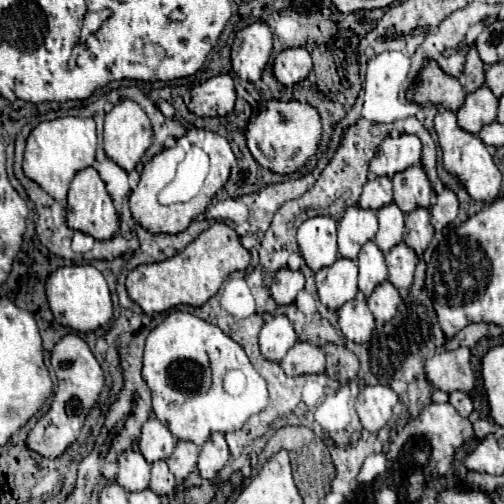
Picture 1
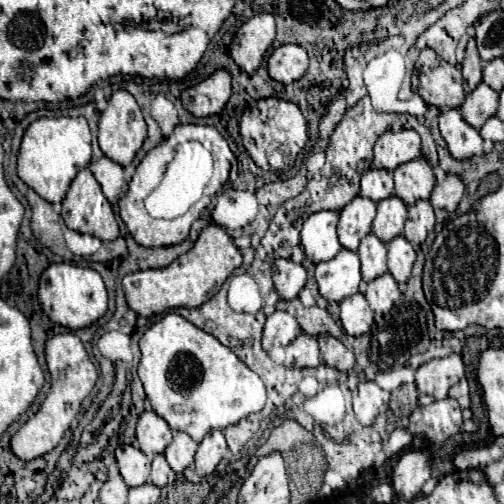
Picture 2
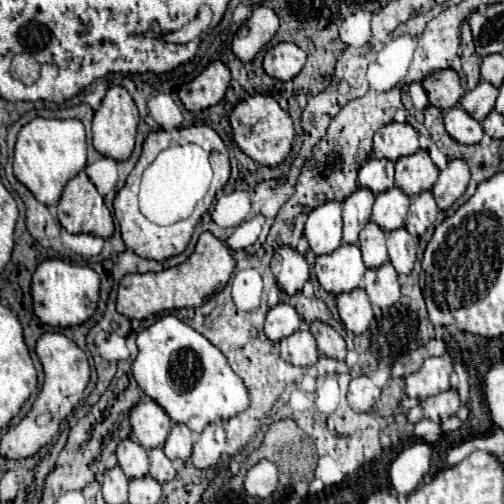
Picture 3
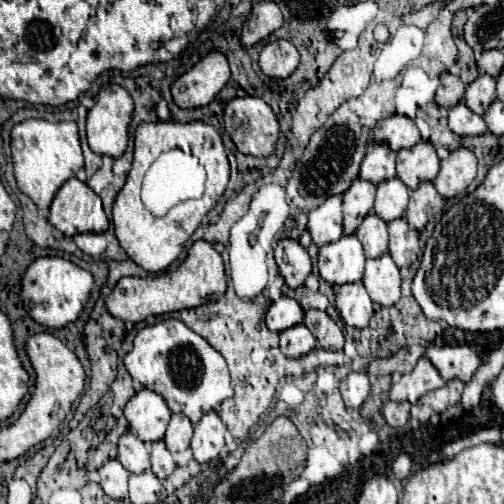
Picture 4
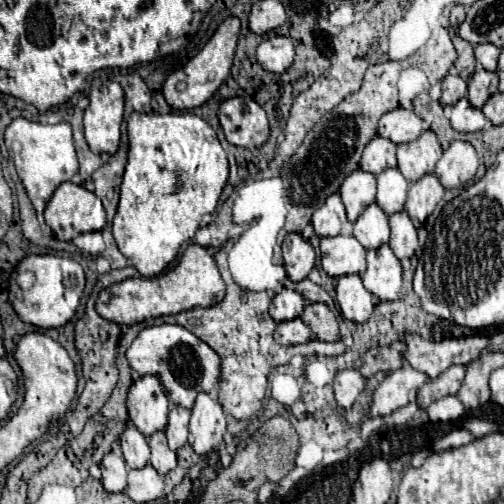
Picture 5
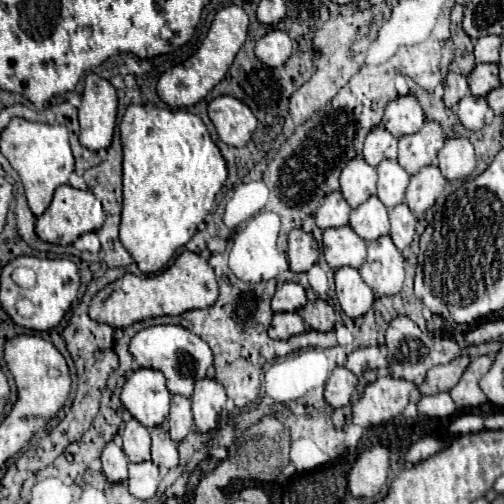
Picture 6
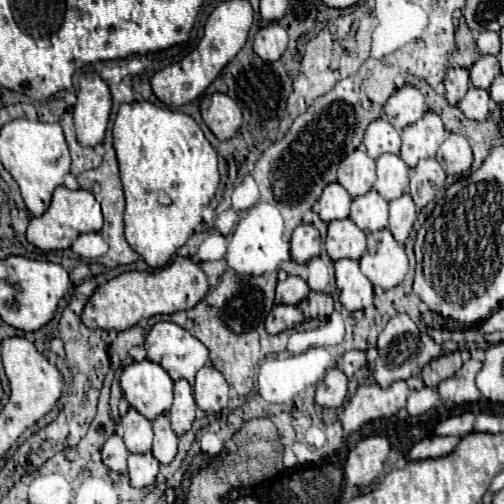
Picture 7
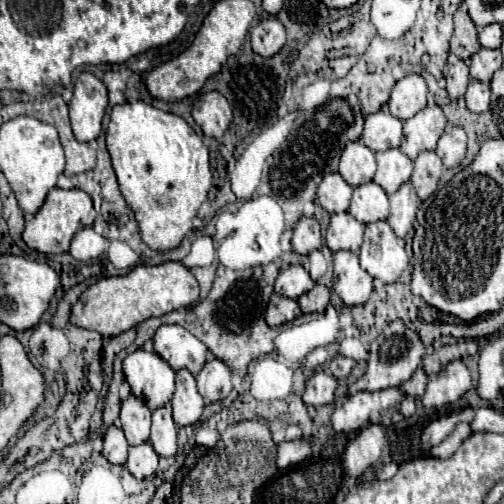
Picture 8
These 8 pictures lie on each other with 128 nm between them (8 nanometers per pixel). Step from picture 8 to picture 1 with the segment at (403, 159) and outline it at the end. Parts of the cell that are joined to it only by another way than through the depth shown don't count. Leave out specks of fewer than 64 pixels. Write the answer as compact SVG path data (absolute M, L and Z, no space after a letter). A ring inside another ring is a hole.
M392 202L386 204L384 208L378 210L378 232L374 242L378 244L378 248L386 254L392 246L402 242L402 234L404 234L404 212Z

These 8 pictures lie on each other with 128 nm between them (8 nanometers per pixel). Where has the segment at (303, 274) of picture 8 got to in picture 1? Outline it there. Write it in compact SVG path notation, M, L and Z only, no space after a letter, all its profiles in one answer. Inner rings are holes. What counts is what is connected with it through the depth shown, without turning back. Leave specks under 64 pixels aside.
M272 316L260 330L260 350L264 358L280 362L286 352L298 342L296 330L286 316Z

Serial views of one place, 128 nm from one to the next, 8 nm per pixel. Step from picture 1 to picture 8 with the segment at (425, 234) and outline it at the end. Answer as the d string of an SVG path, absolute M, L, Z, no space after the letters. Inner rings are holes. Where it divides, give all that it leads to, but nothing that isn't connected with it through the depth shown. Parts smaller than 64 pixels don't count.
M420 152L414 162L414 172L410 176L410 184L416 188L418 198L426 200L438 186L442 174L442 160L436 152Z

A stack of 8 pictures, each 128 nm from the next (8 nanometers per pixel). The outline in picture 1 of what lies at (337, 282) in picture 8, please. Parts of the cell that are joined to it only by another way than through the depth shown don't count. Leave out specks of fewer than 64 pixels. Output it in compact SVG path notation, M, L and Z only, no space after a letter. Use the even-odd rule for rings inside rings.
M362 296L346 302L338 310L338 324L346 340L368 342L374 330L374 316Z

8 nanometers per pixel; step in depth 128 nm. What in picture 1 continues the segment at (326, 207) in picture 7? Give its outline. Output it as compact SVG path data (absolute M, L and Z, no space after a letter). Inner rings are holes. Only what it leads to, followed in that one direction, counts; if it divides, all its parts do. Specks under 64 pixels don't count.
M314 216L300 224L298 246L310 270L320 270L338 258L336 220L330 216Z

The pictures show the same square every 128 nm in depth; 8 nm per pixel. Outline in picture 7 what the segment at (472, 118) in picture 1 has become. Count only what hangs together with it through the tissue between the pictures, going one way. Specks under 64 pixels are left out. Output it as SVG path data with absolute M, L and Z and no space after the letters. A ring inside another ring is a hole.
M480 56L476 64L470 68L470 80L476 88L488 90L492 80L500 74L500 62L496 56Z

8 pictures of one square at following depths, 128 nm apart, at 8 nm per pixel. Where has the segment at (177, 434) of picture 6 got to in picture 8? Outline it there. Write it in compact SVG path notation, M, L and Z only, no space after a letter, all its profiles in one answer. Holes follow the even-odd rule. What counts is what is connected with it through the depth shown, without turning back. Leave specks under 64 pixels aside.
M186 368L176 372L176 392L172 398L172 416L178 426L192 426L200 420L204 398L196 388L196 378Z

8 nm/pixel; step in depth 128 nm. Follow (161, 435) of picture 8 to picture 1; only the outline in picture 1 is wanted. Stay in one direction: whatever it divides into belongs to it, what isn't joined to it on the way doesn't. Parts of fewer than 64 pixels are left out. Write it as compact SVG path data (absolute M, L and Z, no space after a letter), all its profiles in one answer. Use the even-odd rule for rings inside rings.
M158 460L156 464L152 464L152 480L150 480L150 488L156 494L170 494L176 488L176 478L172 476L172 472L168 470L164 460Z

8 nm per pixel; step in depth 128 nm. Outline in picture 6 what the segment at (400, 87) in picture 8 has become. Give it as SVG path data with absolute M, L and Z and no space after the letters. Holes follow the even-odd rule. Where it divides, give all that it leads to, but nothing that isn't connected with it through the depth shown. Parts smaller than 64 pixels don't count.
M408 94L388 102L384 118L382 118L382 126L394 136L404 136L404 134L414 134L416 130L420 130L424 120L426 118L416 96Z

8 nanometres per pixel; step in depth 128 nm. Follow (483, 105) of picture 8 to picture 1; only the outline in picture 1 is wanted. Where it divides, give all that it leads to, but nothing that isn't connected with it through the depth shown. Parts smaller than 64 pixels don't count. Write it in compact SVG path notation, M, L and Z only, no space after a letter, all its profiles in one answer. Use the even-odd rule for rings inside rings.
M440 110L434 118L434 128L438 134L438 144L442 146L442 158L444 158L444 168L452 174L458 176L458 180L464 184L464 188L468 190L468 194L478 200L478 202L492 202L498 192L500 192L500 182L502 182L502 174L496 168L496 164L492 162L492 156L486 150L486 144L476 136L470 134L466 130L462 130L456 122L456 114L448 112L448 110Z

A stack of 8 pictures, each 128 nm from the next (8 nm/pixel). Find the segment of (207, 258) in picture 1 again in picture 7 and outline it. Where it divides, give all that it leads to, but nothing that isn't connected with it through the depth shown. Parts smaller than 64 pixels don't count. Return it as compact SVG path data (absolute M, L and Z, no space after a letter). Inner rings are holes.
M178 256L172 264L152 272L124 272L106 284L98 286L82 310L82 322L88 328L102 330L128 330L140 320L148 320L156 314L174 314L194 308L208 292L206 274L192 258Z

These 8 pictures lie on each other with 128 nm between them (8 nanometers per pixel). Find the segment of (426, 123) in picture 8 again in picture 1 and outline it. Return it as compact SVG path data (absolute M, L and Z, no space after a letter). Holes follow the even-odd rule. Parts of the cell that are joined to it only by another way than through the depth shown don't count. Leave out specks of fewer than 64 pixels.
M420 164L406 168L394 176L394 202L402 212L412 212L412 208L430 206L432 184Z

